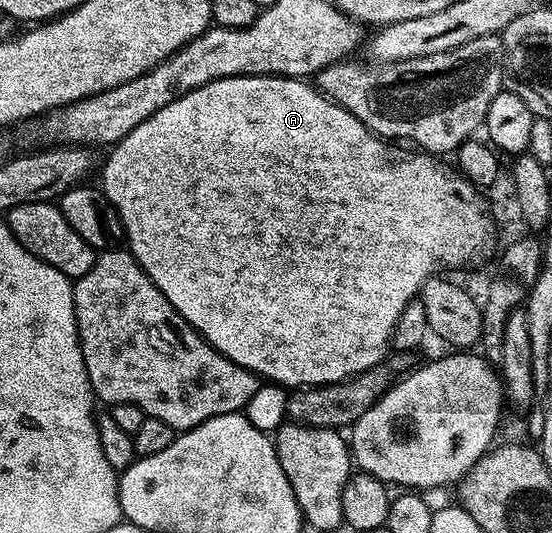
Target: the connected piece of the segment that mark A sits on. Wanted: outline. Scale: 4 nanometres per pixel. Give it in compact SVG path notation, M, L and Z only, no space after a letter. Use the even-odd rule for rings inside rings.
M251 74L250 76L237 76L236 78L222 78L213 80L204 86L198 86L196 90L190 90L188 94L180 94L172 100L165 108L161 108L149 120L137 124L129 136L125 136L121 141L110 147L107 163L103 166L103 183L101 189L103 194L113 204L113 208L119 214L119 219L123 225L123 236L126 249L130 250L138 262L139 267L161 288L165 300L177 308L177 312L192 326L201 337L221 356L225 356L241 368L249 372L262 376L268 383L275 383L284 388L306 388L309 386L328 386L334 382L343 382L347 378L352 378L355 374L365 372L369 368L379 365L388 357L391 346L391 333L397 324L397 316L401 316L401 311L405 304L416 301L419 289L425 285L428 278L434 278L440 272L450 272L452 270L462 270L476 265L480 255L488 251L488 246L497 246L497 240L491 236L491 225L487 219L487 210L484 209L483 202L476 197L475 191L478 189L463 174L460 174L454 165L446 166L442 157L426 152L416 152L414 149L402 150L402 145L392 144L375 134L353 112L345 112L331 98L320 94L318 89L310 81L301 78L277 78L274 74Z

